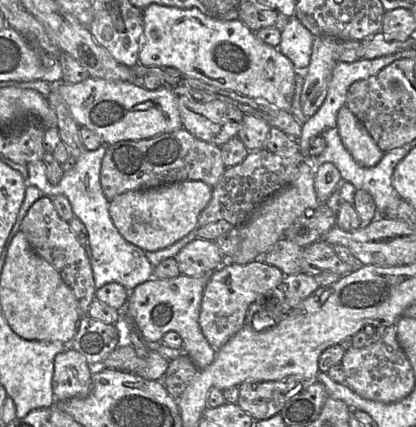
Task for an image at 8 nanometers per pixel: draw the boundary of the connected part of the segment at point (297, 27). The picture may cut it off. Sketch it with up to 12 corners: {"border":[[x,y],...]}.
{"border":[[292,16],[278,50],[295,69],[307,68],[314,38]]}

